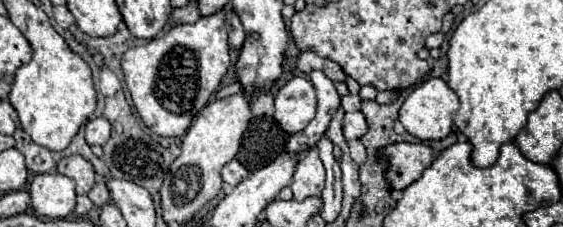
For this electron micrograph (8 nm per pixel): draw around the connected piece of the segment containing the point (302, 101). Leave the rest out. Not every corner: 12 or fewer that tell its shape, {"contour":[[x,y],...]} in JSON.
{"contour":[[291,78],[275,96],[275,120],[287,134],[315,116],[315,88]]}

